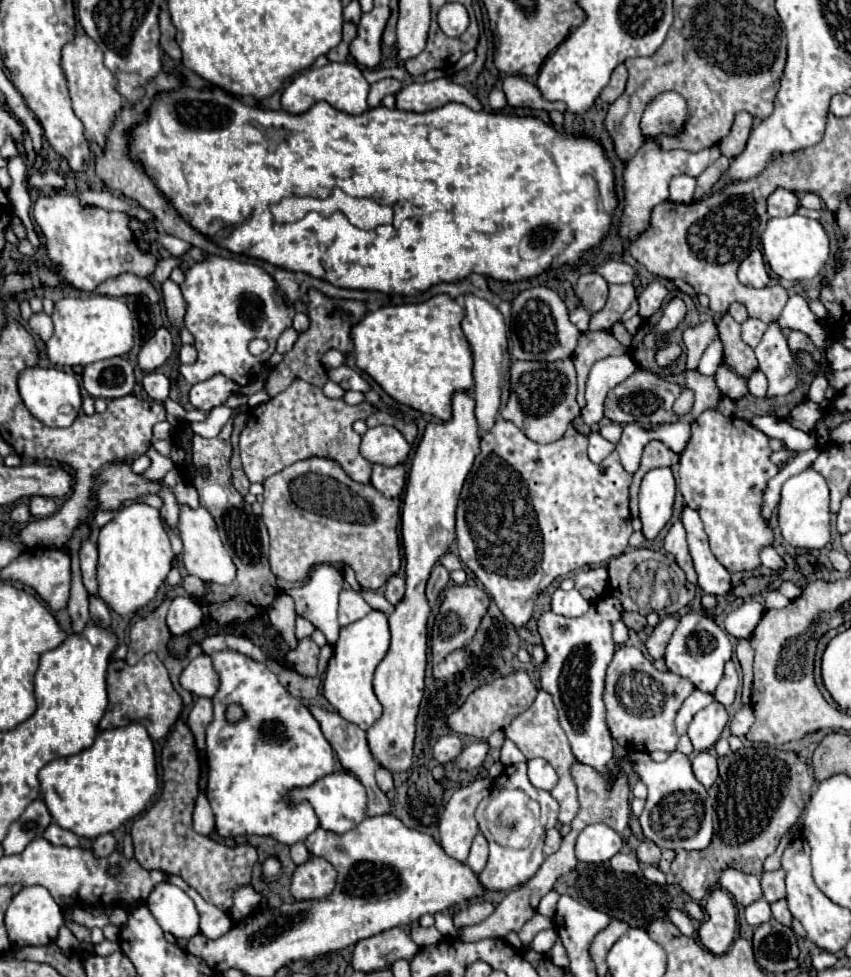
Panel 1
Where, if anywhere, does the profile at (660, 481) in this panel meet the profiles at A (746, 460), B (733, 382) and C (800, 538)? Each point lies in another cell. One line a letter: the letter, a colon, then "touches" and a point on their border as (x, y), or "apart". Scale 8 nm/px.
A: touches (676, 478)
B: apart
C: apart

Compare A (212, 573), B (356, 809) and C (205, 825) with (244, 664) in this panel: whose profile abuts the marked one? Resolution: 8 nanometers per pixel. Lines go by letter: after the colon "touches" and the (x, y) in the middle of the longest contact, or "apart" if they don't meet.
A: apart
B: touches (313, 809)
C: touches (211, 809)

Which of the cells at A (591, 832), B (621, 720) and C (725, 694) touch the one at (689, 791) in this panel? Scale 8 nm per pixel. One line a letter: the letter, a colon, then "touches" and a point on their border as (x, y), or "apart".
A: apart
B: touches (640, 749)
C: apart

